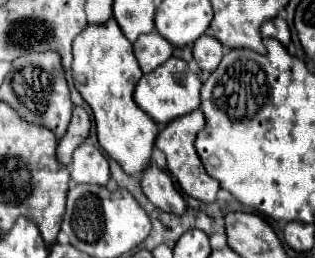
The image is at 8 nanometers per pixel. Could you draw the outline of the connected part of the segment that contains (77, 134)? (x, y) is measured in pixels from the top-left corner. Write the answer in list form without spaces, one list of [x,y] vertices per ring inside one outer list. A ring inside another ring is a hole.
[[[75,107],[75,109],[73,109],[71,123],[69,123],[69,127],[67,127],[67,133],[65,133],[65,137],[59,141],[59,145],[57,145],[57,159],[59,159],[65,167],[71,165],[73,151],[87,139],[89,127],[91,127],[91,119],[89,119],[87,111],[85,111],[83,107]]]

